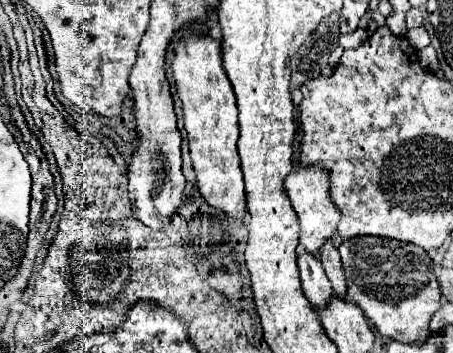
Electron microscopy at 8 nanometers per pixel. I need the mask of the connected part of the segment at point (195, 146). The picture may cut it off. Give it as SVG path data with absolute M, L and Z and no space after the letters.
M189 35L175 45L175 59L171 65L171 77L177 87L177 95L183 103L183 121L189 137L189 151L197 175L197 187L203 199L225 211L231 217L243 219L245 215L245 183L241 175L241 159L237 155L237 139L239 139L239 123L237 123L237 103L233 95L233 87L223 69L221 57L221 39L213 39L211 35Z

